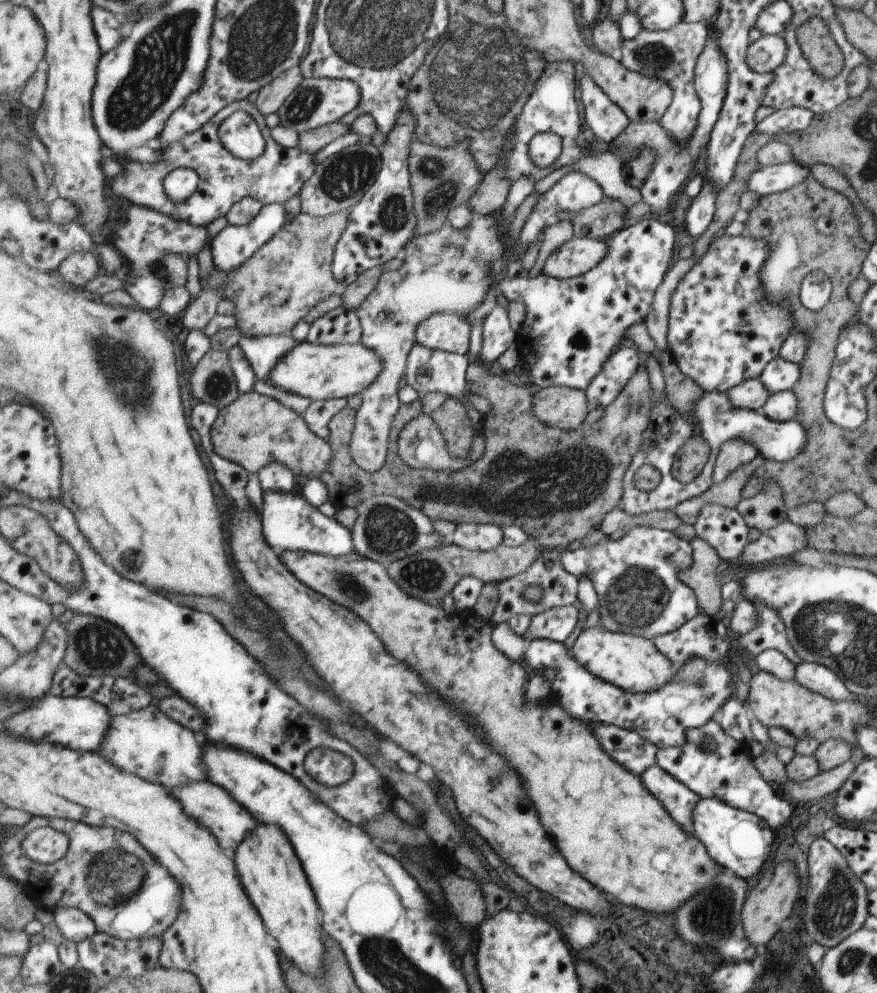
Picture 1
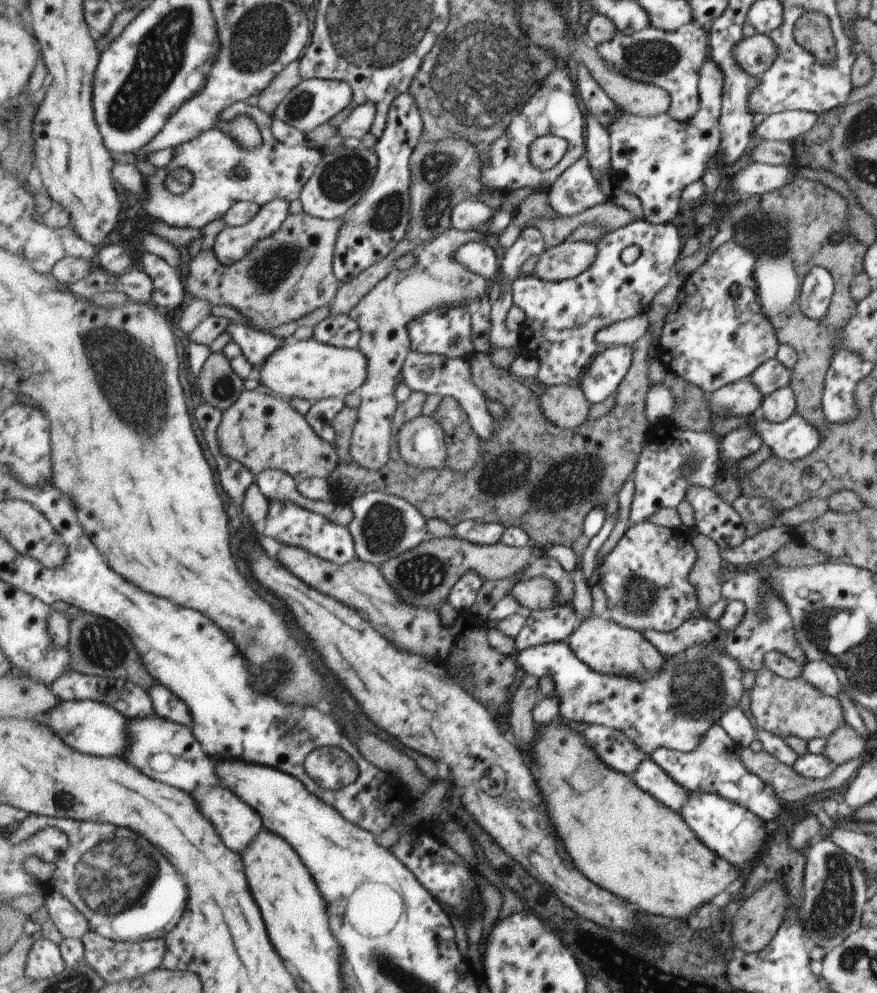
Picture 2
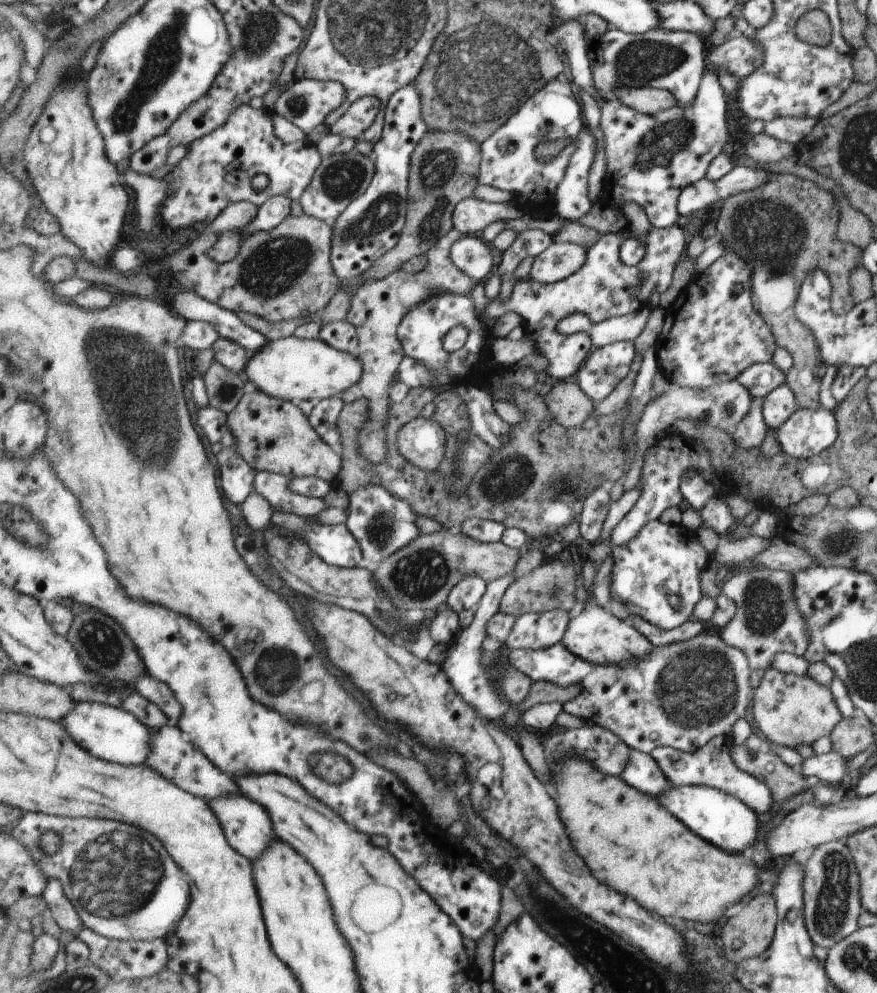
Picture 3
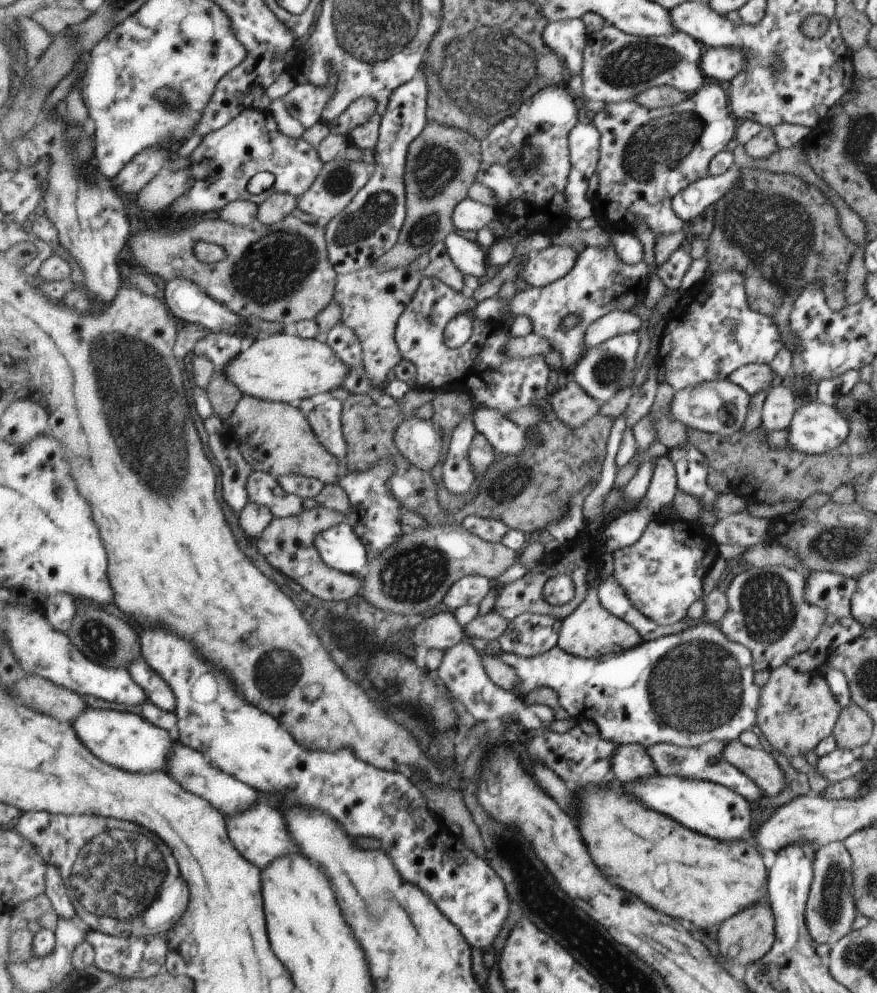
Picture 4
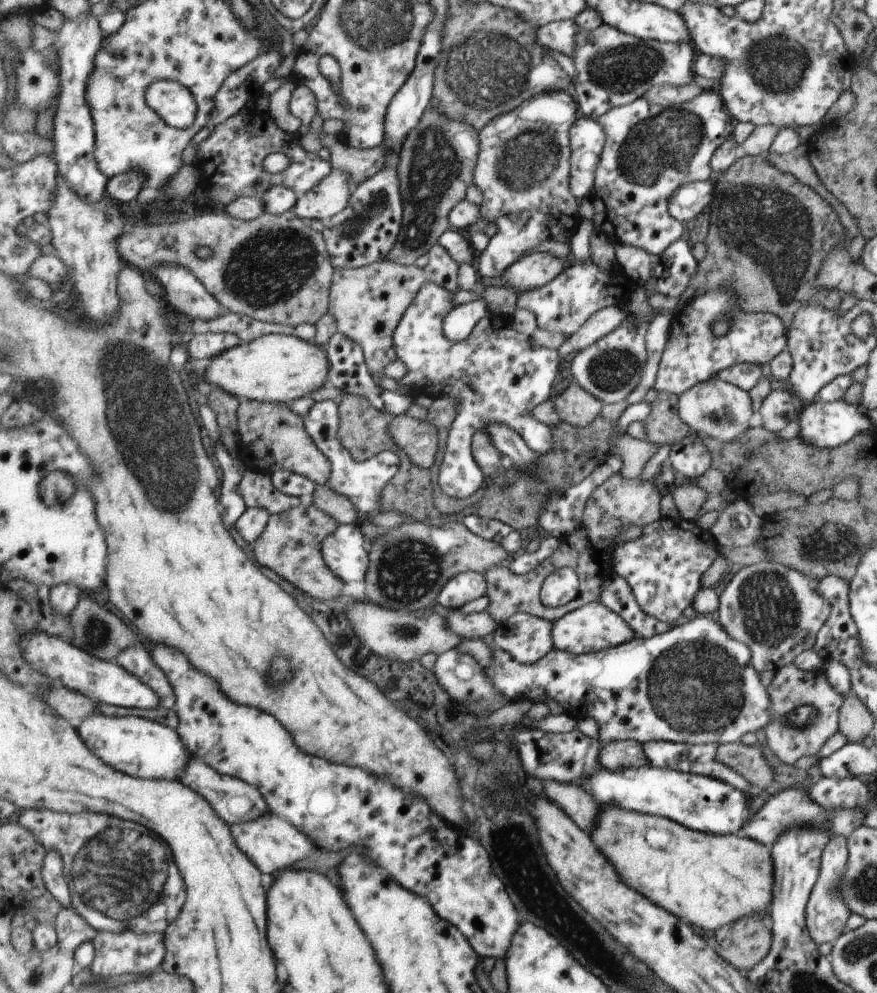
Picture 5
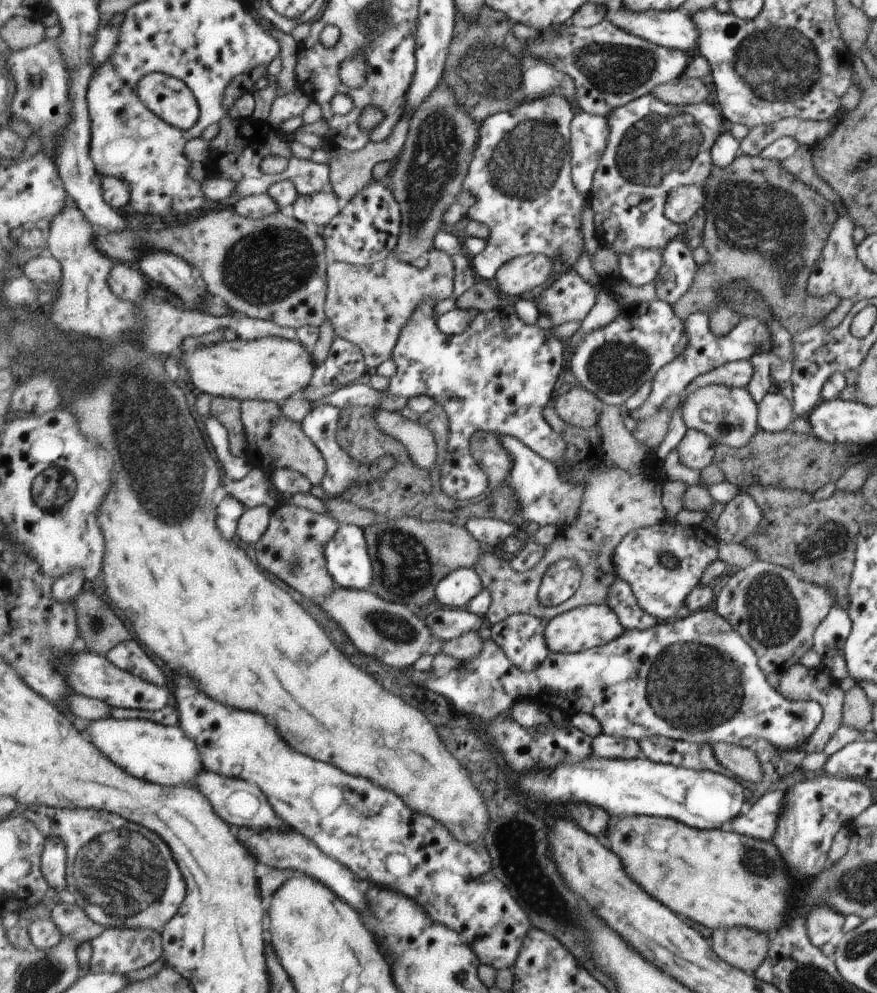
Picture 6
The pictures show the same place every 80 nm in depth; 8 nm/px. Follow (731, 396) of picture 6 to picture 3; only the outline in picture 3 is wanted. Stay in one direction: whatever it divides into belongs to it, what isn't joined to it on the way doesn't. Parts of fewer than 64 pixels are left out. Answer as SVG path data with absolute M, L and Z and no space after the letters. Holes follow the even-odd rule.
M735 379L703 389L672 386L661 396L652 394L649 406L645 408L645 414L641 416L639 424L635 426L636 432L633 440L637 442L637 454L635 454L635 460L633 460L631 468L624 475L623 490L630 490L640 479L643 464L645 464L645 456L647 456L650 446L654 444L656 431L660 430L661 427L667 428L676 420L697 420L697 422L705 422L711 428L717 428L725 434L733 434L737 424L749 410L751 398L749 392L737 384Z

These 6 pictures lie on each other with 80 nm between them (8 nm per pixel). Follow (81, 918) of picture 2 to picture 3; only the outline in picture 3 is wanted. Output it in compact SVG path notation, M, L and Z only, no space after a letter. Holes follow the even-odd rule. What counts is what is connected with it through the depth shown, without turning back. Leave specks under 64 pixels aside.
M57 878L48 880L48 888L43 897L48 905L48 914L59 928L65 932L71 932L71 934L79 934L83 922L81 922L75 906L71 904L71 900L67 898L63 884Z

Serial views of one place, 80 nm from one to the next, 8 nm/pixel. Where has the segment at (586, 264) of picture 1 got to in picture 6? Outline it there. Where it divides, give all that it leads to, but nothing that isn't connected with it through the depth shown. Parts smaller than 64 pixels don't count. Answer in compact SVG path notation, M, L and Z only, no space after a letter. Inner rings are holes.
M546 254L523 255L505 263L497 273L497 290L519 296L552 278L554 260Z

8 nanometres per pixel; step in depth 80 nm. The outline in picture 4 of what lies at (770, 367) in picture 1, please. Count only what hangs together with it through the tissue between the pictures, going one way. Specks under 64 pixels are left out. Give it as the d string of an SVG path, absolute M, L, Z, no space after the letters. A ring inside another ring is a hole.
M756 363L737 368L727 380L739 386L749 397L757 392L768 392L778 381L768 365Z

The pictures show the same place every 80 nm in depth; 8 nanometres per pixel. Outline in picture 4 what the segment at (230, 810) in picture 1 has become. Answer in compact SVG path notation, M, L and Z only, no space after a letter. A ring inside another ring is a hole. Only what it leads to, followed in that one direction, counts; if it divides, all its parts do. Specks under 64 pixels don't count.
M262 800L241 814L229 816L227 828L229 836L233 836L233 844L237 844L237 850L245 852L245 856L249 856L249 860L253 860L253 864L257 864L259 868L269 866L273 860L279 858L279 854L285 856L291 852L299 852L299 846L293 842L293 838L285 828L285 816L266 800Z

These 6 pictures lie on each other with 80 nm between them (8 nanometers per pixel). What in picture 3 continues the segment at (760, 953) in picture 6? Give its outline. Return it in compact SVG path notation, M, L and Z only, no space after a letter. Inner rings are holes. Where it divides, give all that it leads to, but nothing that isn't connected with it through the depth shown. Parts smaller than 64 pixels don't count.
M757 895L755 897L750 898L750 901L743 906L743 908L741 908L741 910L739 910L739 912L737 912L737 914L735 914L735 916L731 916L730 918L727 919L727 922L725 922L725 924L722 927L721 933L720 933L720 937L721 938L721 943L723 944L723 946L721 946L720 950L721 952L725 952L725 956L727 958L729 958L729 960L731 960L732 962L737 962L737 960L747 960L747 958L749 957L754 957L754 956L759 956L761 954L763 954L763 952L765 950L767 950L767 948L769 946L771 946L771 942L772 939L775 938L775 928L776 928L776 924L777 924L777 908L776 908L776 904L774 902L774 898L771 895L766 895L766 896L762 896L762 895Z

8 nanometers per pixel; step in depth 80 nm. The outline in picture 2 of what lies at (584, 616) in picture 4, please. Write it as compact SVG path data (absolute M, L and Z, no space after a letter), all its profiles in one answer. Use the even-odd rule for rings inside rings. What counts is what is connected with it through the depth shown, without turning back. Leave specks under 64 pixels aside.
M591 614L568 640L573 652L591 668L605 675L629 677L645 683L664 666L665 658L642 633L617 624L610 615Z

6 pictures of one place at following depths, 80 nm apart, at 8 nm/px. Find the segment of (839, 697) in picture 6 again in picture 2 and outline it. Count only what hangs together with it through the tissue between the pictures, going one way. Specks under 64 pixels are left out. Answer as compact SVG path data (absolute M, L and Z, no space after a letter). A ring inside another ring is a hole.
M769 669L755 673L750 689L749 712L757 729L765 729L783 740L784 736L797 736L803 740L827 739L844 722L844 709L837 697L830 697L817 690L801 677L785 679Z

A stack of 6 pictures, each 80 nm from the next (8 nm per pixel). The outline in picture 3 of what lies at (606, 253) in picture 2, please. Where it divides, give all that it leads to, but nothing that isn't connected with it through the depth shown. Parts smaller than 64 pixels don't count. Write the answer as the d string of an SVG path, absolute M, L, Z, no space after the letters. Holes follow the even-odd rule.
M673 224L667 228L649 228L647 236L645 258L637 266L628 266L621 260L620 251L623 242L632 238L633 232L624 229L617 233L606 233L587 252L587 262L581 266L579 272L557 283L541 284L529 277L519 279L513 294L507 302L492 299L483 308L484 315L492 320L514 312L522 317L527 324L527 335L537 342L537 351L549 358L548 374L549 385L554 382L575 379L580 372L585 360L595 349L592 345L592 336L589 331L577 332L569 336L563 336L557 332L557 324L571 316L571 314L583 314L593 324L599 324L615 316L624 316L641 311L641 308L649 305L649 296L661 294L669 288L673 266L679 262L681 252L685 250L685 240L681 228Z

